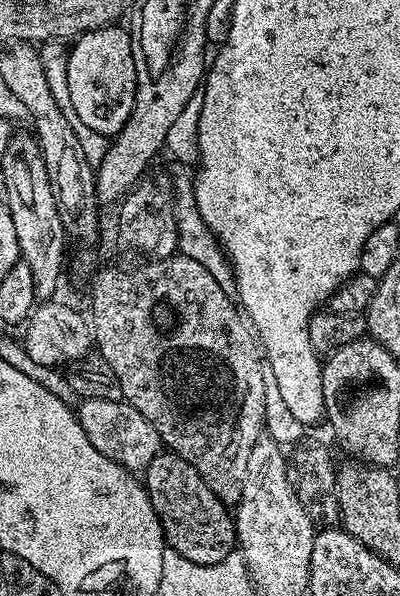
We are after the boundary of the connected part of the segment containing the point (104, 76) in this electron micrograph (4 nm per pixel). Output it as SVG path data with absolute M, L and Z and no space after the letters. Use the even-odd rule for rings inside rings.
M112 24L77 37L69 49L67 63L67 87L71 87L71 107L75 107L75 115L79 115L91 131L106 135L116 135L127 123L137 90L131 39L124 28L119 28Z

